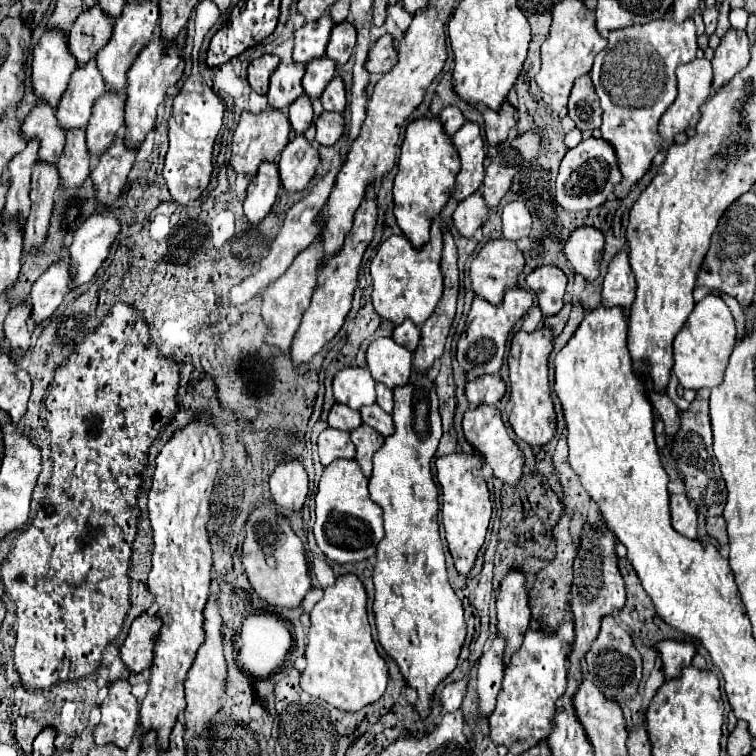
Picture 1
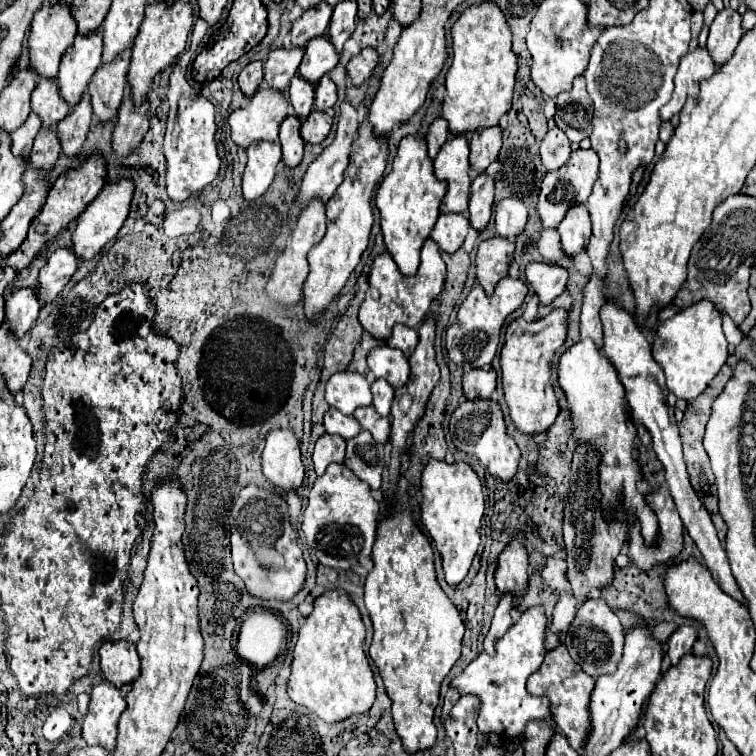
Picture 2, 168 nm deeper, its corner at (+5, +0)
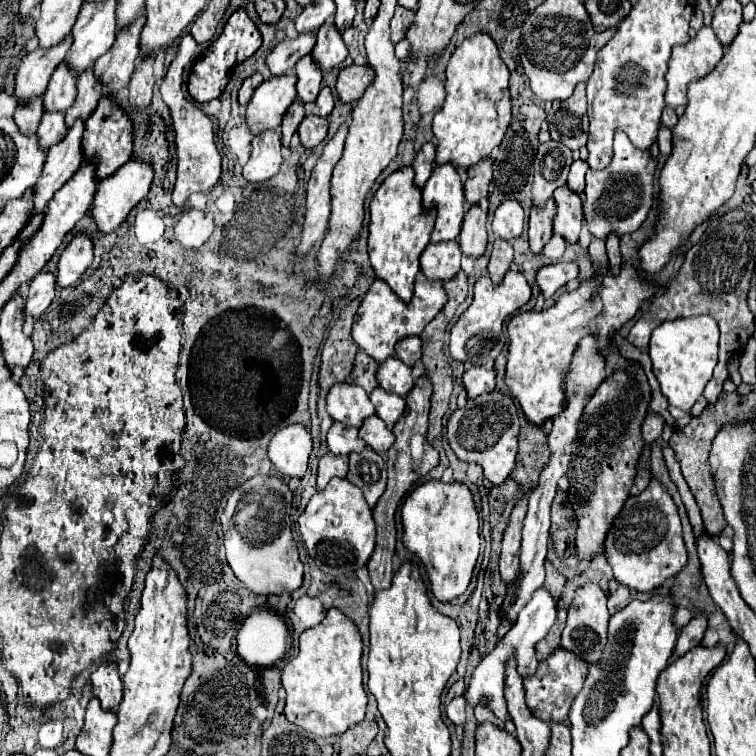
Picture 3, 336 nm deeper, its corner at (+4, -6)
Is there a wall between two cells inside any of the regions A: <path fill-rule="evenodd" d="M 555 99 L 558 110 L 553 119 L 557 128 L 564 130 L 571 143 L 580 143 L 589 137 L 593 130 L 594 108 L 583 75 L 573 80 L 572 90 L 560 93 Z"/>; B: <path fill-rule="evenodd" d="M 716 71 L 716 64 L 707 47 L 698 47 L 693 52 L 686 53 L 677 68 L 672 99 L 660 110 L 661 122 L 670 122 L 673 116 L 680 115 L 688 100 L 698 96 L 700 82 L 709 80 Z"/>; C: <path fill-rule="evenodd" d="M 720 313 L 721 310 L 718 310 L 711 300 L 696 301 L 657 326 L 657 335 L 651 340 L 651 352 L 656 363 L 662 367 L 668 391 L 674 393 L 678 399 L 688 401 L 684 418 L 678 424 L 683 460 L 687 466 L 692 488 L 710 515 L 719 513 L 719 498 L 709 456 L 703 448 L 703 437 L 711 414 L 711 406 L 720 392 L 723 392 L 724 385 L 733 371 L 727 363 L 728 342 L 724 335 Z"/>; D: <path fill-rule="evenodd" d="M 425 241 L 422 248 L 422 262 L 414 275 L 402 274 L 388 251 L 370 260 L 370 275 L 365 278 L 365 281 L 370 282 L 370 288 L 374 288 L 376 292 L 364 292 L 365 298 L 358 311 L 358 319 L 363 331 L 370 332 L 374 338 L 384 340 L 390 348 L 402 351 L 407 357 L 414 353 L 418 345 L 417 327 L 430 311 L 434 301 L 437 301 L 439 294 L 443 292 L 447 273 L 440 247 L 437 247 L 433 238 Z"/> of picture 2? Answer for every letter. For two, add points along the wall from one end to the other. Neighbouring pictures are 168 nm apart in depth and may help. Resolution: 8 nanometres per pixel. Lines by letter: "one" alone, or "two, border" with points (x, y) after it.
A: one
B: one
C: two, border (727, 363), (703, 390), (688, 401)
D: two, border (416, 327), (409, 327), (398, 322), (392, 328), (386, 341)

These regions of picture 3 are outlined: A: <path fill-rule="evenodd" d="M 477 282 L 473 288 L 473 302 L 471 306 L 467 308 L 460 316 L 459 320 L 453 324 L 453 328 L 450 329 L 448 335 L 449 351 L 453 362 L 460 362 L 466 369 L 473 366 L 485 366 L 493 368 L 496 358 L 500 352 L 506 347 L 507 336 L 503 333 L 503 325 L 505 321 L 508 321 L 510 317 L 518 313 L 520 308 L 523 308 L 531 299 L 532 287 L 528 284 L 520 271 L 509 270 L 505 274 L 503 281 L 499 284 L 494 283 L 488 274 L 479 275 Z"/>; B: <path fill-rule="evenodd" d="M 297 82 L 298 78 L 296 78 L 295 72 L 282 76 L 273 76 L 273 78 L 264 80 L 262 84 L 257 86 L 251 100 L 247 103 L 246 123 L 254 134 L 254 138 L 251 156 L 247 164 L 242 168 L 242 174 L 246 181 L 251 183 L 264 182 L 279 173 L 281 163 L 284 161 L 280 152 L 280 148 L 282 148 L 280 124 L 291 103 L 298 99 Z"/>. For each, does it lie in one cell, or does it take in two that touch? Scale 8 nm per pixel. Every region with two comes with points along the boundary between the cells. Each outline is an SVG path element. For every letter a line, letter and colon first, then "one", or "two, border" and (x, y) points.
A: one
B: two, border (279, 129), (265, 129), (254, 135)

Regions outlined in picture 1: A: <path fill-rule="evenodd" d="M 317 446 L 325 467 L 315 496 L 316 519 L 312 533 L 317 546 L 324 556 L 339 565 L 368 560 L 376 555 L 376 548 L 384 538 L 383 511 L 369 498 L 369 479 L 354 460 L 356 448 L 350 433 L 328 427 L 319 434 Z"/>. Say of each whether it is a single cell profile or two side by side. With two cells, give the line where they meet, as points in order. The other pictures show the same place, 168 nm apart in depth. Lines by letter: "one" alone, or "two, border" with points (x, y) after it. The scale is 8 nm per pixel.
A: two, border (353, 459), (337, 458), (325, 467)

